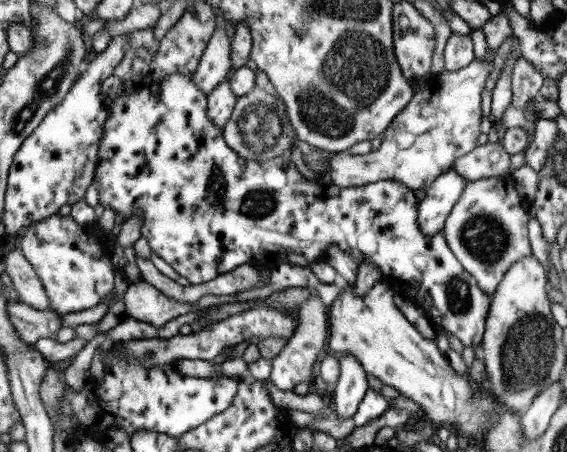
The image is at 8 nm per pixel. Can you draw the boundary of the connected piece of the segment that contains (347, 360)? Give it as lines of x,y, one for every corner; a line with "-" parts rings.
340,352
336,358
339,375
333,393
330,394
330,407
337,420
344,420
356,412
368,384
361,364
349,352

